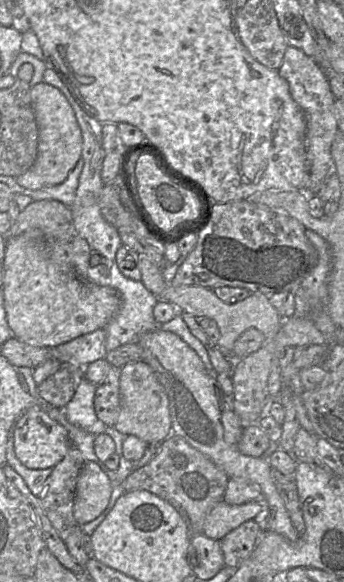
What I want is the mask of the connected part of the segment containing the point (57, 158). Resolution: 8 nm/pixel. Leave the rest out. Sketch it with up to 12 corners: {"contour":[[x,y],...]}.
{"contour":[[52,85],[30,87],[38,130],[28,189],[62,183],[81,158],[82,134]]}

